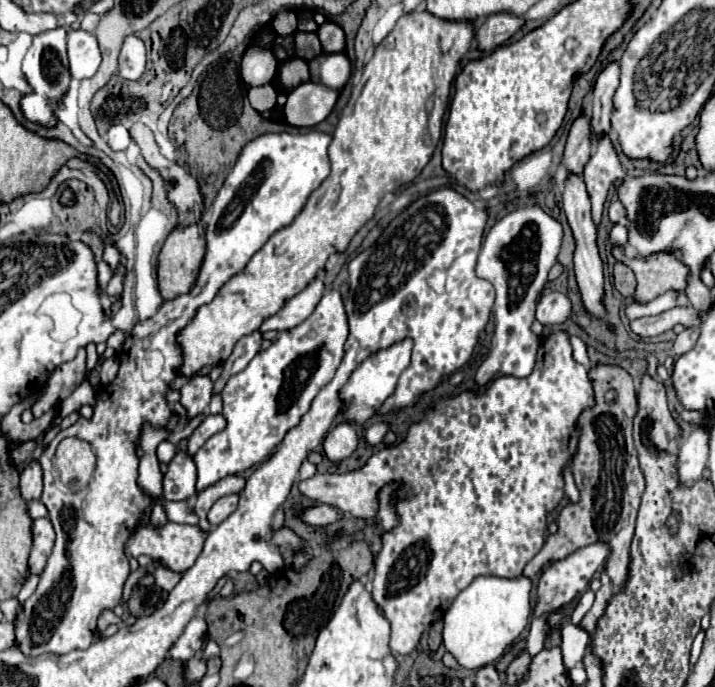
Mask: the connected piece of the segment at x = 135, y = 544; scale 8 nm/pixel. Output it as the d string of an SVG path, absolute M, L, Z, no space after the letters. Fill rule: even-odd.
M167 523L163 529L151 529L151 527L139 527L129 537L125 553L139 557L139 555L150 555L153 561L161 561L173 571L185 573L195 559L199 557L203 543L207 539L207 531L203 531L199 525L179 525L179 523Z

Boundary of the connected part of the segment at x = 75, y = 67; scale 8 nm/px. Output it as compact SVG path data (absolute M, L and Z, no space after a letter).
M83 29L67 31L67 51L69 51L69 69L73 79L93 77L101 65L101 51L97 37Z

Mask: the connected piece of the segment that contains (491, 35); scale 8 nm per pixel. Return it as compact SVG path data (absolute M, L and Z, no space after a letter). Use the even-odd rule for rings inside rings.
M507 13L489 15L487 19L483 19L483 23L475 31L475 41L479 51L489 53L495 47L503 45L521 25L523 25L521 17L513 17Z

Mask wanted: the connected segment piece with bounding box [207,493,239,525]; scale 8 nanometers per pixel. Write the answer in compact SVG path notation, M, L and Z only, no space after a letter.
M233 493L233 495L225 495L221 497L211 509L209 509L209 523L211 525L219 525L223 519L227 519L235 509L237 509L237 503L239 503L239 495Z

